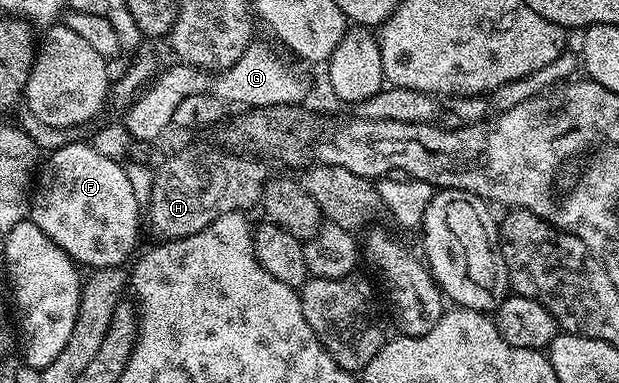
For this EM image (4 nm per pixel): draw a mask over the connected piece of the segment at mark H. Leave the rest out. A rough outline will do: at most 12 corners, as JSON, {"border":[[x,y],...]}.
{"border":[[239,150],[154,169],[145,224],[184,240],[260,203],[269,171]]}

